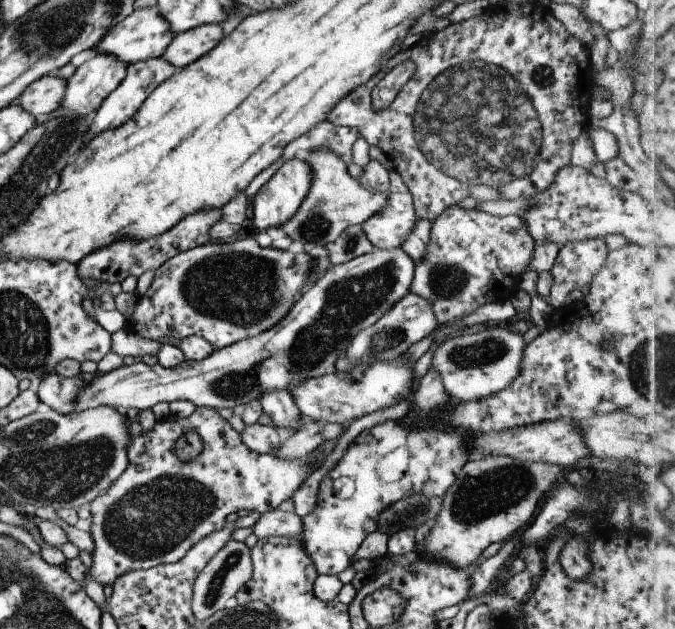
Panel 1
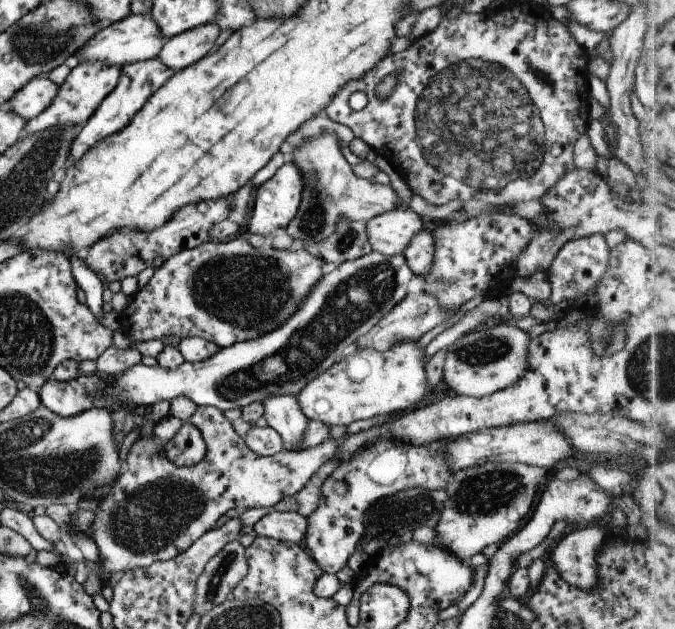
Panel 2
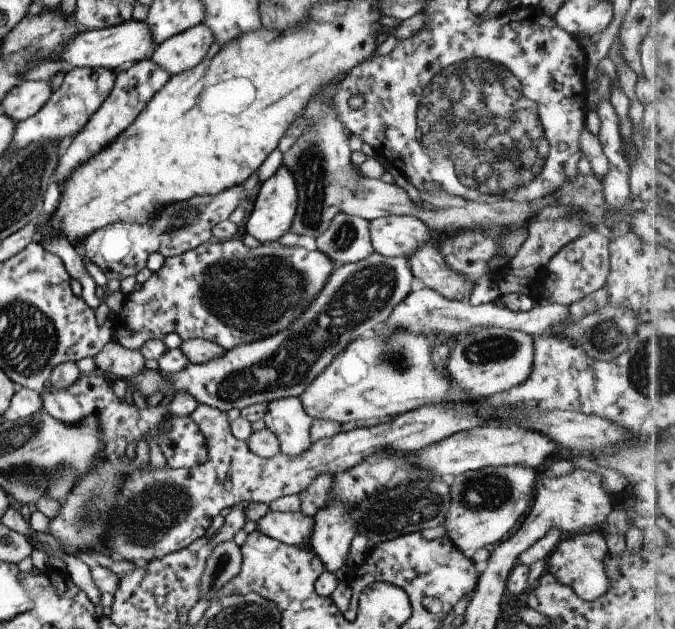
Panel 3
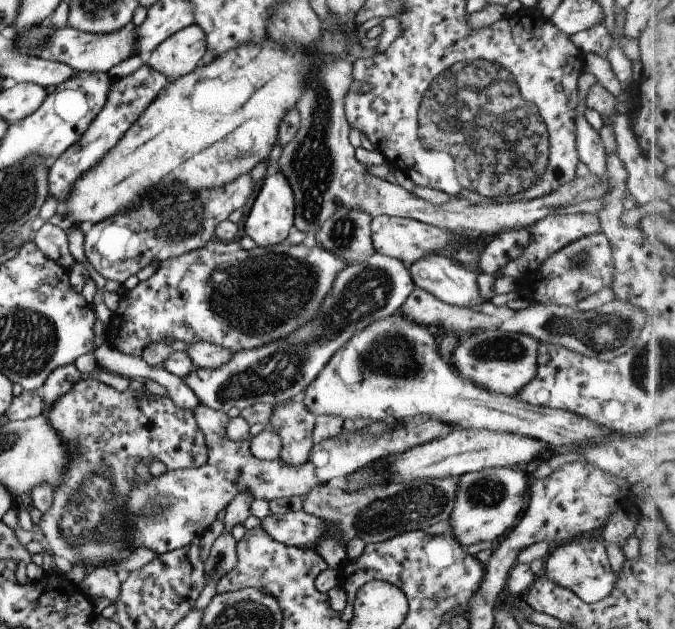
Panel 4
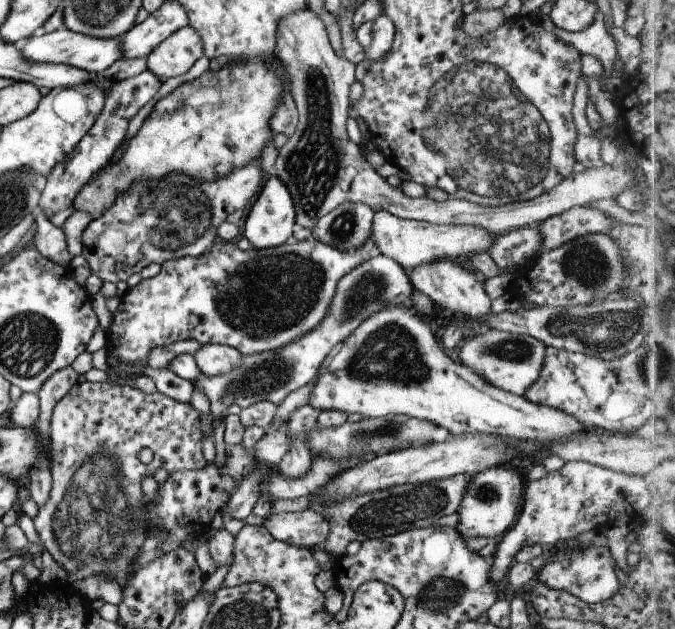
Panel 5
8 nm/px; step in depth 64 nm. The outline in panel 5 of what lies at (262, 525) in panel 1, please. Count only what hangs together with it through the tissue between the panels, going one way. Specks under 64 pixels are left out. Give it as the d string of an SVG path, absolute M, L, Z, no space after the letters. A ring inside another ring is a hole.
M311 509L270 515L264 526L275 540L310 550L321 547L330 532L328 518Z

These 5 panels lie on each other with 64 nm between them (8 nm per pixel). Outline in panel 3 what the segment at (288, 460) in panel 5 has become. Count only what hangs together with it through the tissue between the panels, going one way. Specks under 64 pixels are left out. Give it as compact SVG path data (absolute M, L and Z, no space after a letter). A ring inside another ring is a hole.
M299 397L280 398L268 403L263 420L278 437L280 450L284 454L298 456L313 443L310 440L313 418L304 412Z

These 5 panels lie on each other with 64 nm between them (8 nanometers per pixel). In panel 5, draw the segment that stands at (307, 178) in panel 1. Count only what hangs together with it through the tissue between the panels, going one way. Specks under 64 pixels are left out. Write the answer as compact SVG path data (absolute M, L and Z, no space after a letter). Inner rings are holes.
M274 174L259 191L258 199L246 211L241 222L241 227L244 229L242 234L250 241L253 249L272 249L284 245L293 239L294 232L298 228L295 220L294 202L290 197L290 192L286 189L285 183L282 183Z

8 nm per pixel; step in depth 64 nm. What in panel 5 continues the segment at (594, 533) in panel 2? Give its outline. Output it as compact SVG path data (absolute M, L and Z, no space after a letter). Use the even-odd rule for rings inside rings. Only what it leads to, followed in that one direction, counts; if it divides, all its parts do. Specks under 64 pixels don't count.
M579 547L570 548L567 552L550 551L547 561L538 575L538 582L550 589L568 592L584 603L602 603L613 598L620 587L618 576L614 571L615 561L608 547Z

